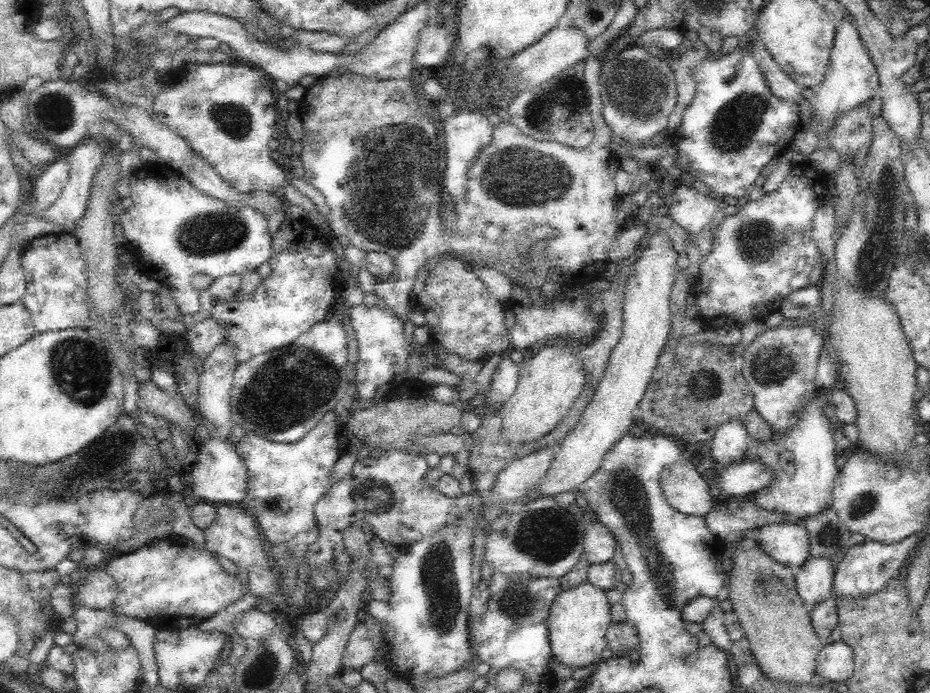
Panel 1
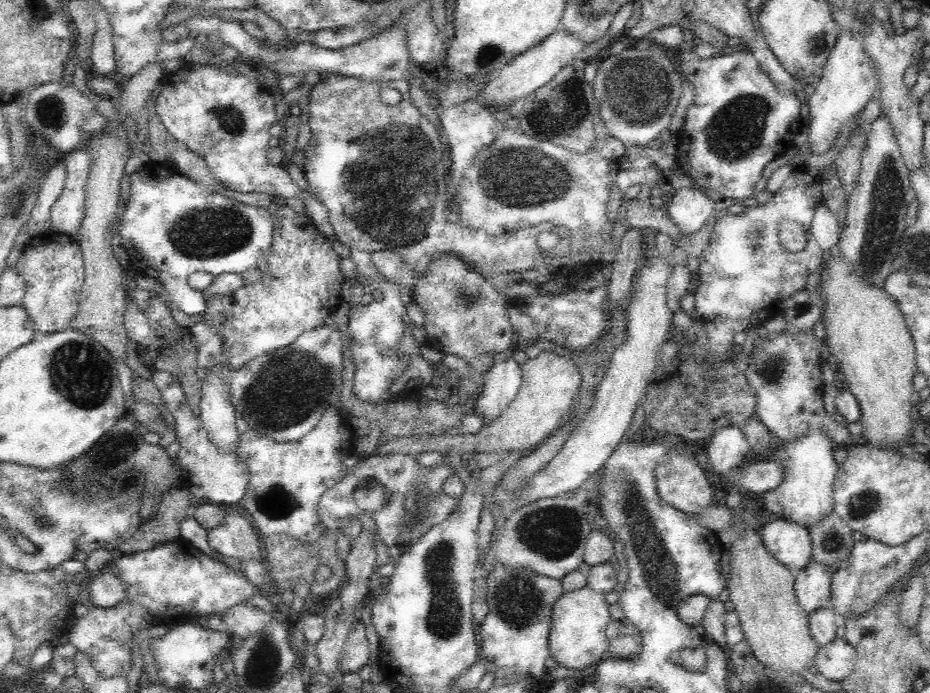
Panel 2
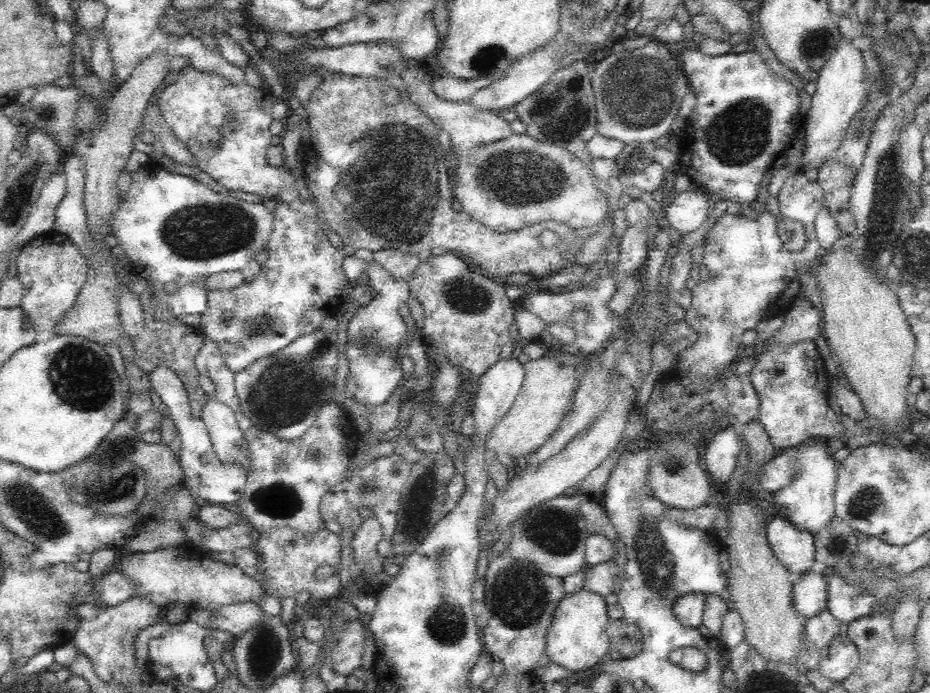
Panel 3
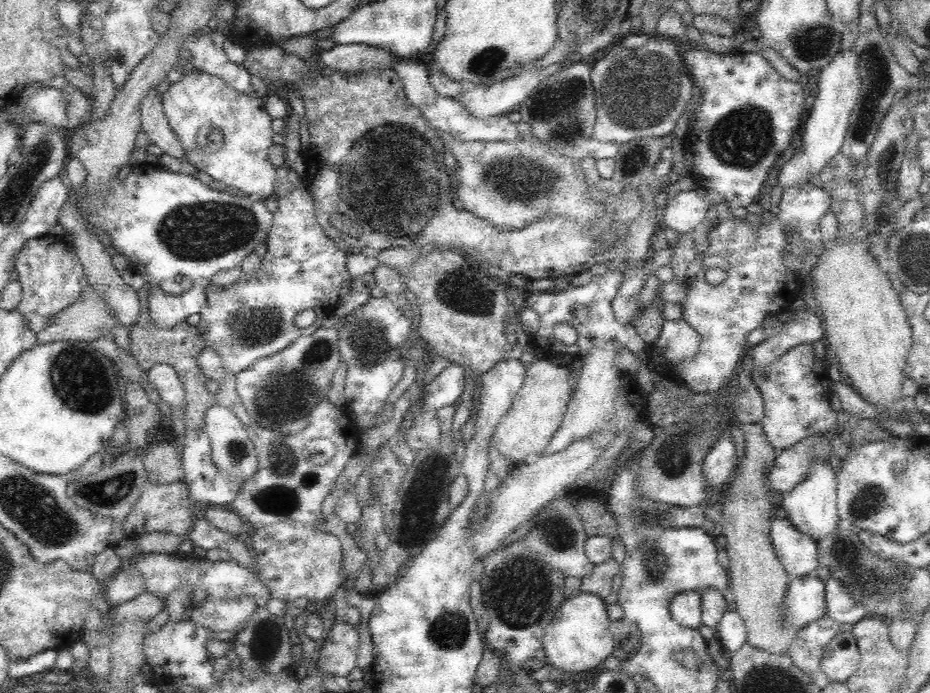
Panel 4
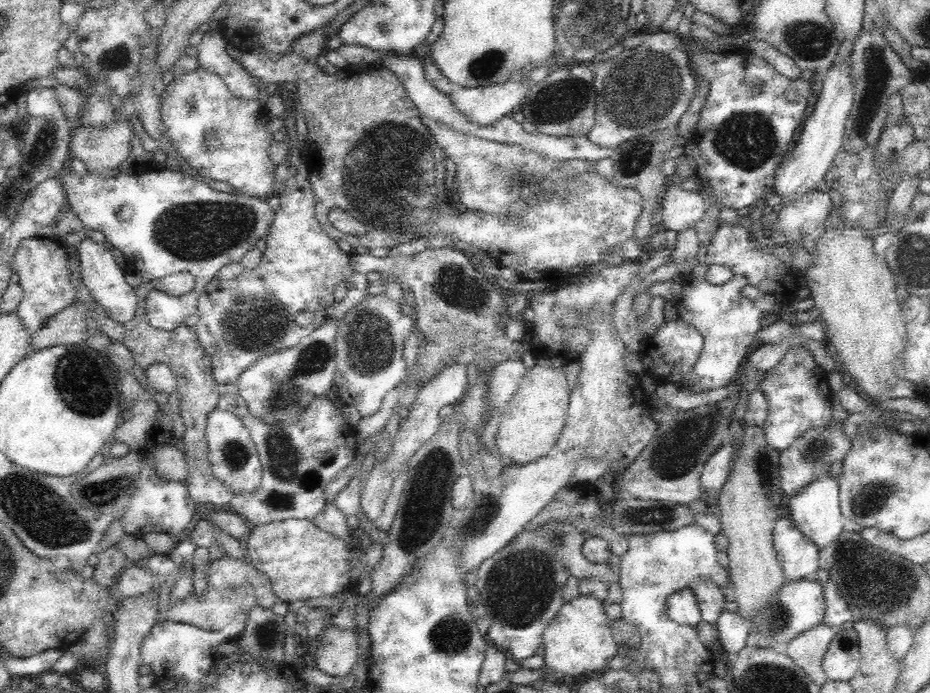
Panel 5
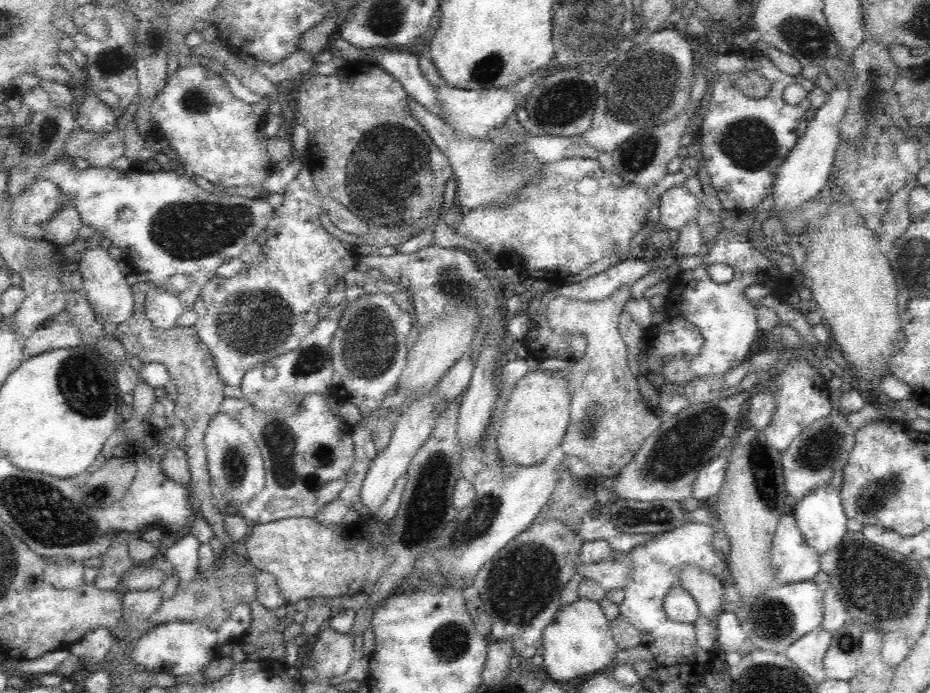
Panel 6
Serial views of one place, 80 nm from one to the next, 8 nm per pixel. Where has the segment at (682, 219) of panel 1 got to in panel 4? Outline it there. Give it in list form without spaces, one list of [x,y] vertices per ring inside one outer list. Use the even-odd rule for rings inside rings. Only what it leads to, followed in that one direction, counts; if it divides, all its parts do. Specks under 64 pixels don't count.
[[[699,190],[681,191],[667,199],[665,209],[660,213],[664,224],[680,234],[693,232],[706,219],[710,208],[705,193]]]

